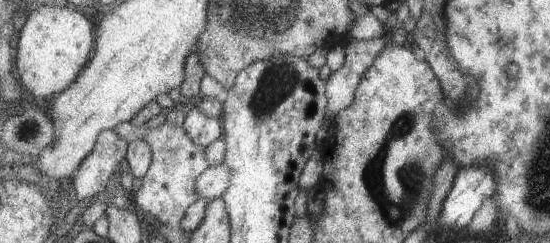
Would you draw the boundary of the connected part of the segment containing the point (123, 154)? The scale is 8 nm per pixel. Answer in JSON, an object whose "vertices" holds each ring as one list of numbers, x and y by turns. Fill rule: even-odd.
{"vertices":[[114,129,102,131,95,149,74,175,78,199,104,195,109,179,116,176,120,162,126,160,128,153,129,142,126,139]]}

